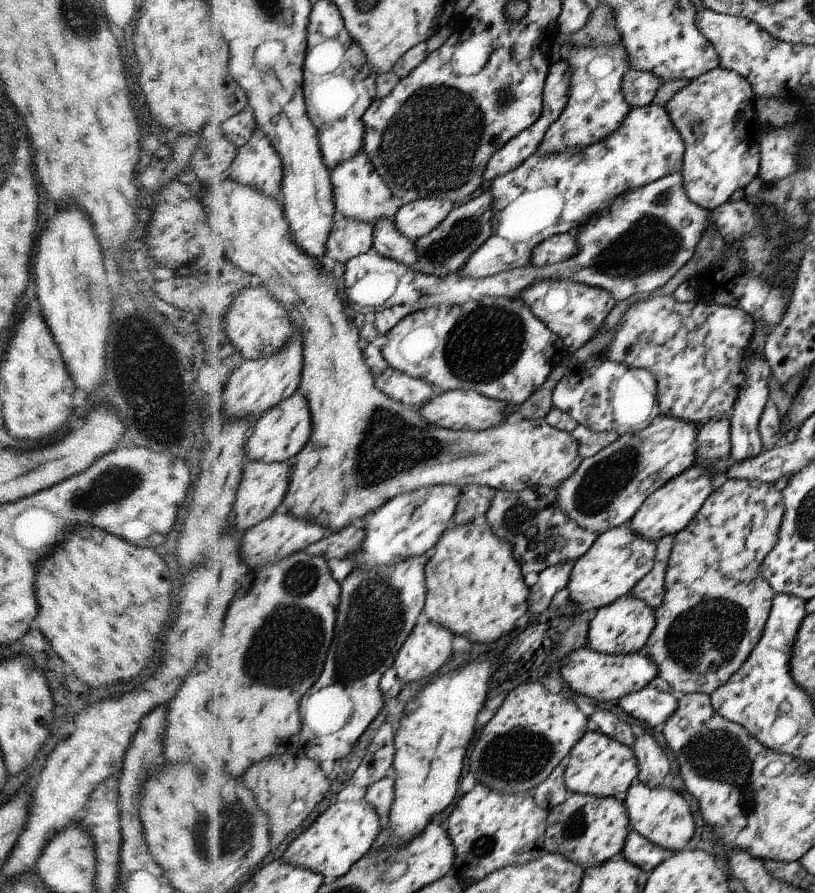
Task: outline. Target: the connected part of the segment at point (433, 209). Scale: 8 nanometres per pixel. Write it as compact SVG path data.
M449 198L418 199L401 204L395 219L399 229L416 243L436 230L454 209L454 201Z

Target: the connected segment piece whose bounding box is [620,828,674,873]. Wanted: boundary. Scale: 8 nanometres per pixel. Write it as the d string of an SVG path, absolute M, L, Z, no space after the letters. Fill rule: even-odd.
M632 828L620 852L620 855L642 868L646 873L652 872L673 854L674 852L651 843L644 835L638 834Z

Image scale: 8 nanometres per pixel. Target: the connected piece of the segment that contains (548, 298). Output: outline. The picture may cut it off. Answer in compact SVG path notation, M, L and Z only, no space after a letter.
M570 279L540 281L523 290L518 297L523 298L526 306L529 306L530 310L551 331L554 331L554 334L560 335L565 340L568 353L582 348L584 344L597 336L596 333L604 324L606 316L617 304L610 291Z

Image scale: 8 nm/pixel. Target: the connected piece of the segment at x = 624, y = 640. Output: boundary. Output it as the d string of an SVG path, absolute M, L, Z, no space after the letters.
M630 592L596 611L589 623L586 646L609 655L638 653L648 644L656 626L656 610Z

